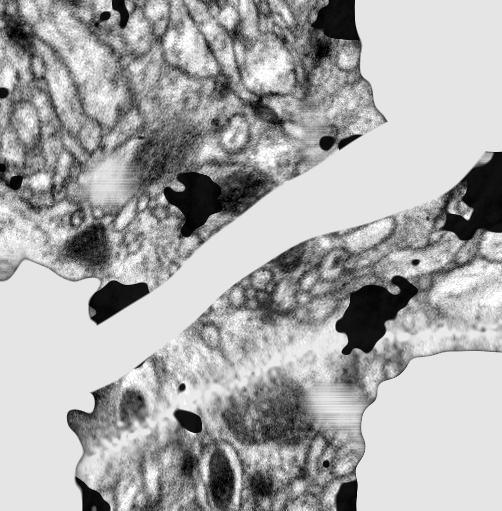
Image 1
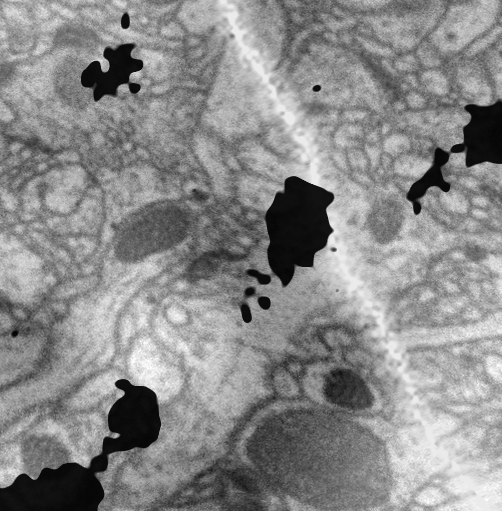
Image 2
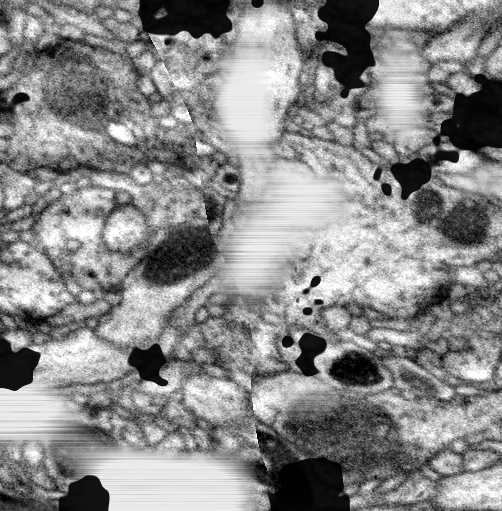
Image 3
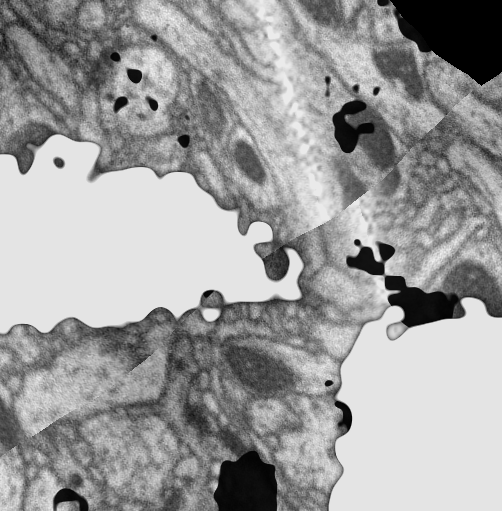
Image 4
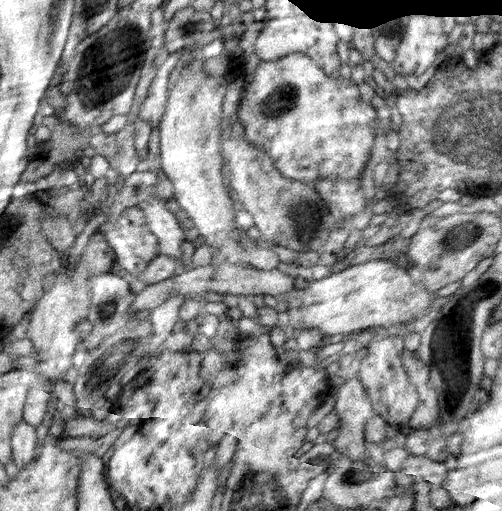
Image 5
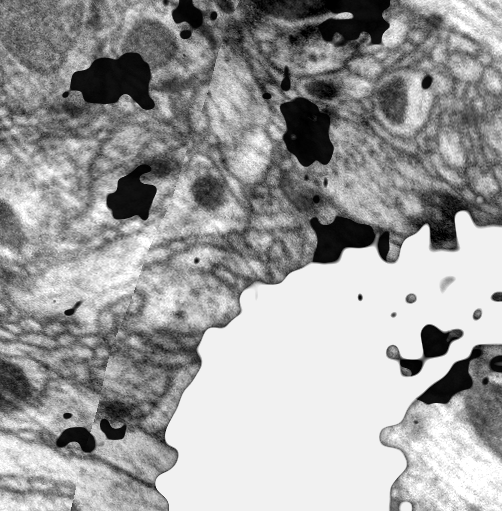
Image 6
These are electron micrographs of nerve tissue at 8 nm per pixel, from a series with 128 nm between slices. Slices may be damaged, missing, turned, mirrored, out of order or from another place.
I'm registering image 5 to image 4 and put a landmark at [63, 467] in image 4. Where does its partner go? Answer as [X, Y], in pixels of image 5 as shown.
[495, 277]

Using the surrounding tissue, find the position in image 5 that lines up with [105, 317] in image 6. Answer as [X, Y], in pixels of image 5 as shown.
[163, 185]

